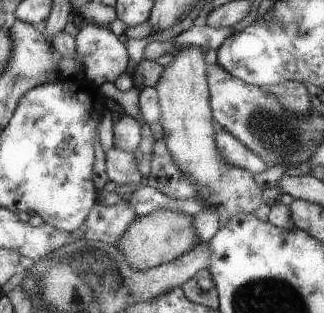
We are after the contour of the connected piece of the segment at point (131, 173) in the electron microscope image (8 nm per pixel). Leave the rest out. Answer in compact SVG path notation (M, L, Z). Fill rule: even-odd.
M115 145L103 152L109 181L120 186L133 184L137 187L141 184L142 175L133 153L125 151L124 148L115 147Z

